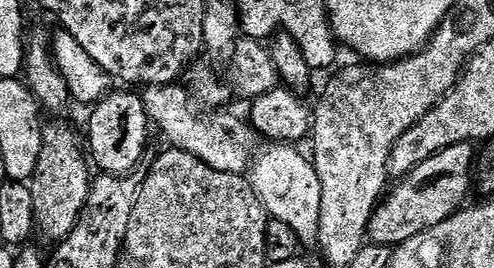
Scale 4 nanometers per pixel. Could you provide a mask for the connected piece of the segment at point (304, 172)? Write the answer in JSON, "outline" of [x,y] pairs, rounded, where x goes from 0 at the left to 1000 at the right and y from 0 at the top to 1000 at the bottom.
{"outline":[[[549,534],[512,586],[502,668],[553,817],[583,828],[613,914],[642,914],[648,858],[648,664],[634,608],[585,537]]]}

